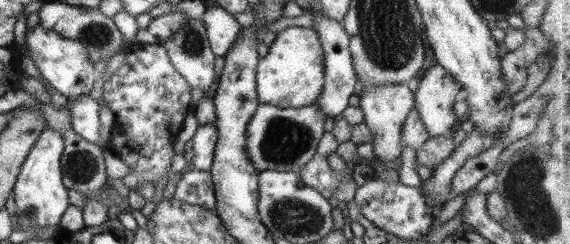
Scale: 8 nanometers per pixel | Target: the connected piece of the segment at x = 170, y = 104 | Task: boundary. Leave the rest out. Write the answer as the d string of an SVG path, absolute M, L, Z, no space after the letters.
M134 41L123 53L125 59L116 72L103 83L100 98L114 115L108 148L113 150L116 158L128 164L128 174L120 178L120 182L126 190L136 192L138 183L148 181L154 184L160 177L171 174L173 144L181 131L186 115L191 111L189 107L191 86L174 70L162 45L142 44Z

